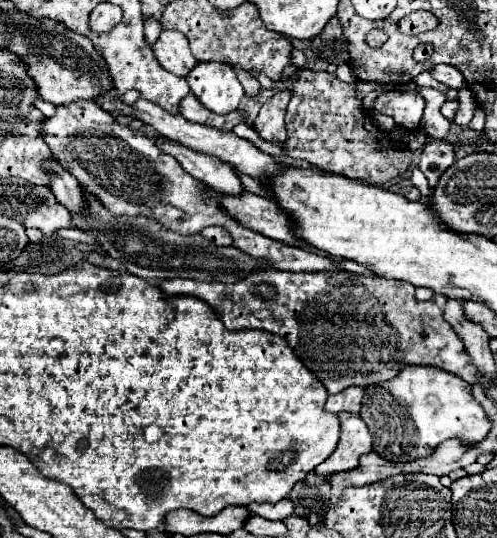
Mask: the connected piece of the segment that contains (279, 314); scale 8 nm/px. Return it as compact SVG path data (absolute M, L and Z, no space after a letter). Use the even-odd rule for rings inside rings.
M257 270L247 274L243 280L235 284L223 282L201 282L193 278L169 278L157 284L165 296L183 294L195 296L207 302L223 322L227 330L245 330L257 328L279 334L293 348L295 356L319 378L319 382L327 388L329 394L339 394L349 386L369 386L377 382L385 382L393 378L397 370L405 364L419 366L437 366L447 372L461 376L467 382L473 382L473 362L465 354L461 340L453 332L453 328L443 320L441 310L433 300L419 302L415 298L415 286L399 280L385 278L365 278L351 272L281 272L281 270ZM259 282L273 284L277 288L277 296L271 300L263 300L255 294L253 286Z

